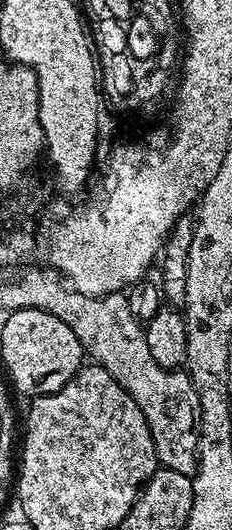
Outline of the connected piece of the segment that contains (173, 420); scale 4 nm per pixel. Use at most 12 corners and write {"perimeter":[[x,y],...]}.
{"perimeter":[[54,268],[22,309],[75,331],[139,403],[158,462],[197,473],[197,388],[147,351],[130,298],[83,295]]}

